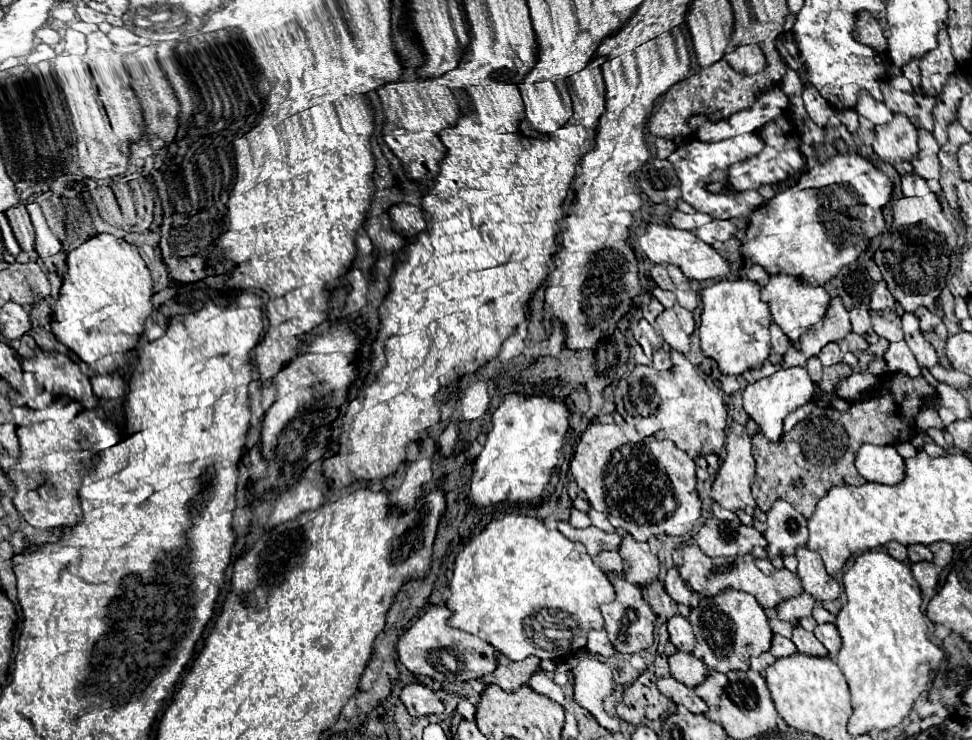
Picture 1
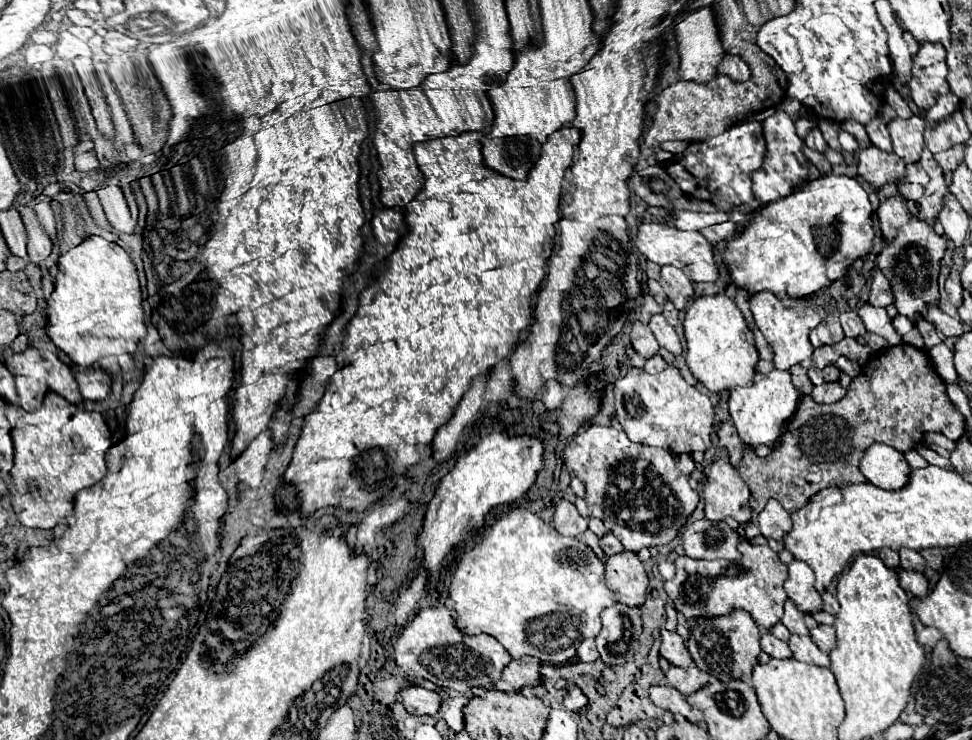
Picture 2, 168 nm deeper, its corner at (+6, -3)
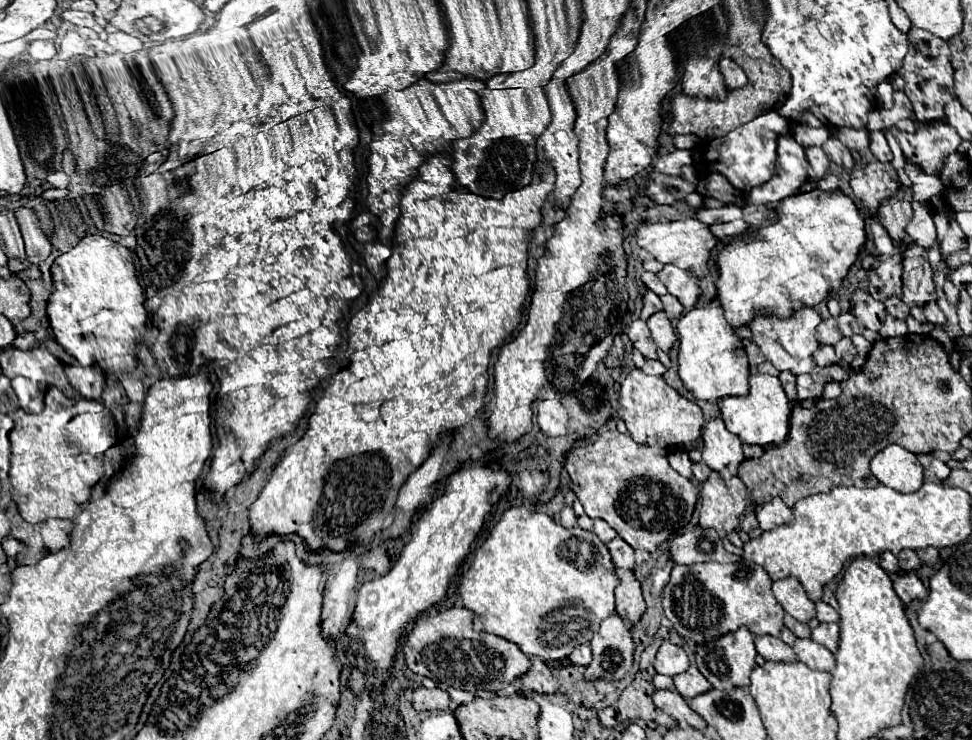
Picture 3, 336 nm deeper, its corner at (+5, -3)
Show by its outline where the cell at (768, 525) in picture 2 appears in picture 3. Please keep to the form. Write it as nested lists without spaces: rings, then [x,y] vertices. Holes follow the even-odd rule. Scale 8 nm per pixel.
[[[771,499],[769,503],[763,505],[763,509],[757,513],[757,521],[759,521],[759,527],[763,531],[769,531],[773,527],[779,527],[779,525],[785,525],[793,519],[793,511],[779,499]]]

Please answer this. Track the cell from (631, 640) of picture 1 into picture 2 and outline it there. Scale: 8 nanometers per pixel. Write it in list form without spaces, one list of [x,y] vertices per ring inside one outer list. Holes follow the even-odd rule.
[[[614,603],[602,613],[602,631],[596,637],[600,659],[606,665],[622,665],[638,651],[638,637],[642,633],[642,619],[638,607]]]

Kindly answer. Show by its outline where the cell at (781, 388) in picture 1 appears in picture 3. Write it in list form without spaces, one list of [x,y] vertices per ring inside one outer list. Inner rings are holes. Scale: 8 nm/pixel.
[[[753,373],[749,377],[749,393],[745,397],[721,399],[719,409],[721,409],[721,419],[725,421],[727,431],[737,435],[743,443],[771,447],[771,445],[781,445],[787,439],[791,403],[777,377],[771,377],[765,373]]]

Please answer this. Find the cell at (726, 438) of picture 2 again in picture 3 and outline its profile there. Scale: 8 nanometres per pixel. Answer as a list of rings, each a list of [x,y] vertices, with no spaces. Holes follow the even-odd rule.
[[[721,419],[707,421],[703,427],[703,461],[717,471],[725,481],[737,475],[741,461],[745,459],[741,439],[725,429]]]

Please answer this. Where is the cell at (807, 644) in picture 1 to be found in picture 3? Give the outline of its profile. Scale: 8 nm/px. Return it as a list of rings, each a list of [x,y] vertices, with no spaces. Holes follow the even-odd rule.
[[[797,639],[793,649],[795,649],[797,659],[803,661],[811,669],[833,671],[833,667],[835,667],[835,655],[811,639]]]

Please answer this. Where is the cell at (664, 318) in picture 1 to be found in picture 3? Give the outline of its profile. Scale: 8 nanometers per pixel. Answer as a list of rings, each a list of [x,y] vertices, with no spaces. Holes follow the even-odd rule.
[[[657,311],[657,313],[653,313],[653,315],[647,319],[647,325],[649,325],[649,329],[651,329],[651,335],[653,335],[657,347],[667,353],[667,351],[671,349],[671,345],[675,343],[675,339],[677,339],[677,337],[675,337],[675,331],[673,331],[673,327],[671,327],[671,321],[667,319],[667,315],[665,315],[663,311]]]

